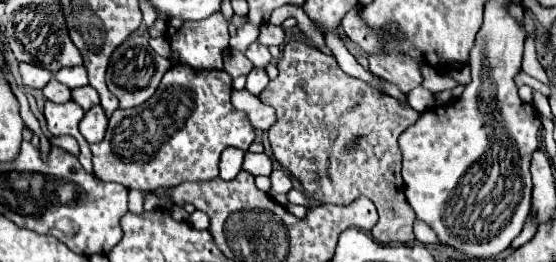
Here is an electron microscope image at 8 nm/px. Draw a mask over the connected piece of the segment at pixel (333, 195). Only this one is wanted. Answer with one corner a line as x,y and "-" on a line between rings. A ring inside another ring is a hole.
289,41
283,47
283,57
277,63
277,69
277,79
263,89
259,99
277,111
277,121
269,129
269,145
279,165
299,179
307,197
319,203
351,205
365,193
365,197
375,203
379,213
379,221
371,229
373,239
383,245
413,245
415,213
409,209
403,193
401,153
397,149
397,137
419,119
419,113
407,101
401,103
395,97
367,85
365,81
343,73
333,55
327,55
303,41

